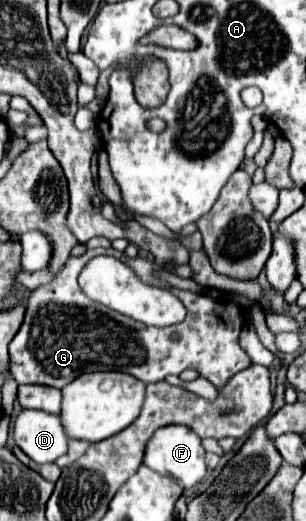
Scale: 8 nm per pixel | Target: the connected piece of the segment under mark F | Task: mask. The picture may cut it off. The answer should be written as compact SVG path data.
M181 424L165 426L153 434L153 438L147 444L143 464L157 470L163 476L173 476L175 482L179 482L181 488L191 488L195 486L207 472L205 468L205 448L201 438L189 428Z

